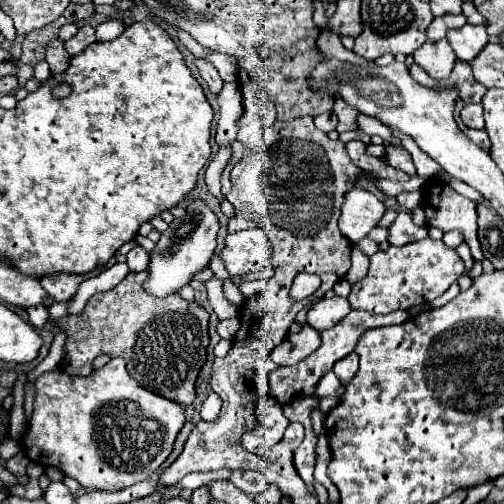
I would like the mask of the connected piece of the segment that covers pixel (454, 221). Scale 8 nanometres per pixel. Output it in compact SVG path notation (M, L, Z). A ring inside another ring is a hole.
M434 175L432 183L424 187L424 199L422 209L426 213L426 225L438 227L442 231L458 229L464 235L464 241L470 245L472 257L476 261L482 261L482 249L478 243L478 213L476 203L470 203L470 199L456 193L442 175Z

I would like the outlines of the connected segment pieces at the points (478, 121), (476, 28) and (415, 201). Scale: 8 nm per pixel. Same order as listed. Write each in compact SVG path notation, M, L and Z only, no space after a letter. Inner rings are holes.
M468 105L460 113L462 123L472 129L484 129L484 117L482 117L482 105Z
M462 25L458 29L448 29L446 39L450 43L450 47L454 49L456 57L462 61L470 61L474 59L484 45L488 43L488 33L482 25Z
M402 193L402 195L396 197L396 201L398 201L404 209L408 209L408 211L414 211L414 209L420 205L420 199L422 199L420 193L408 193L408 195Z

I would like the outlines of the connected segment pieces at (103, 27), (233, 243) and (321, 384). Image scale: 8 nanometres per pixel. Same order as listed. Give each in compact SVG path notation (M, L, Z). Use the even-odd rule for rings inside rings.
M110 17L108 21L102 21L100 25L96 25L96 39L98 41L112 41L112 39L120 37L124 29L126 29L124 21L120 21L116 17Z
M248 229L238 233L228 233L226 247L220 251L230 277L240 277L248 271L262 269L270 263L272 243L262 229Z
M328 371L328 373L318 381L318 385L316 385L316 389L314 389L314 395L316 395L316 397L330 397L330 395L334 395L334 397L338 399L342 393L344 393L344 387L340 385L340 381L336 379L336 375L334 375L332 371Z

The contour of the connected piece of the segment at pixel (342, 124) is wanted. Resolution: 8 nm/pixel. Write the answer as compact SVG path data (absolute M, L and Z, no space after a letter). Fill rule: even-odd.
M336 95L334 101L336 101L334 103L334 113L338 115L338 127L336 127L336 131L342 133L342 131L348 131L348 129L356 129L356 117L358 117L356 109L350 103L346 105L346 101L340 95Z

